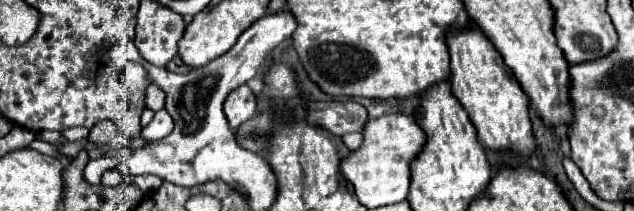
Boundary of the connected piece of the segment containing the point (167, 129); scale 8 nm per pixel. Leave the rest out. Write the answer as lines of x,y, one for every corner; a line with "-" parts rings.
160,110
154,114
152,122
144,128
142,136
150,142
156,142
156,140
162,140
164,136
168,136
172,132
172,126
174,126
174,122
172,122
170,114
166,110

